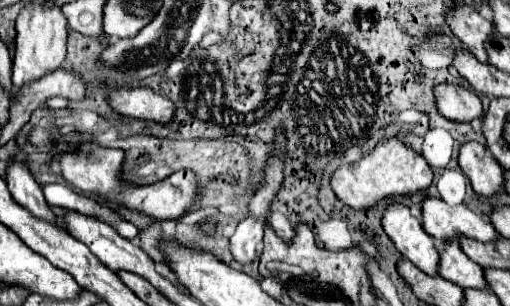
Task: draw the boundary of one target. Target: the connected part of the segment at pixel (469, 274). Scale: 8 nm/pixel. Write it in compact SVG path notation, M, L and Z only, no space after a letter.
M447 242L441 252L441 264L439 264L439 276L445 280L451 280L453 284L461 288L477 288L487 290L489 282L485 278L485 270L475 264L457 242Z

